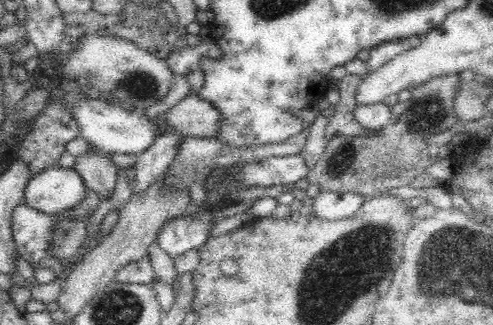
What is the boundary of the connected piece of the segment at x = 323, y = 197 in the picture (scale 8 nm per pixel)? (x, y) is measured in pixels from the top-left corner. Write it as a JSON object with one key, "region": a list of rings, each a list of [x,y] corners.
{"region":[[[319,192],[313,198],[311,210],[318,219],[340,221],[355,216],[367,200],[368,197],[355,192]]]}

